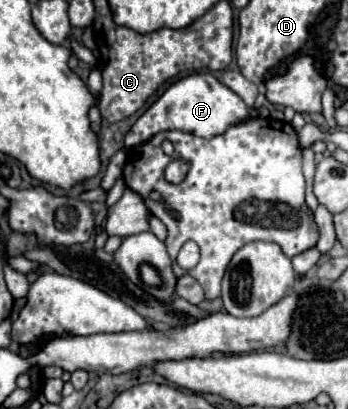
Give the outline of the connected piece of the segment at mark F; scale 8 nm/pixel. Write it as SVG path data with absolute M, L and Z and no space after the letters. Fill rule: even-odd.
M193 73L179 81L175 81L129 129L124 138L124 147L130 149L149 141L155 133L167 129L179 129L185 133L193 133L197 137L209 139L219 133L225 133L227 127L245 121L249 115L247 105L239 101L239 95L231 93L215 75L211 73Z

